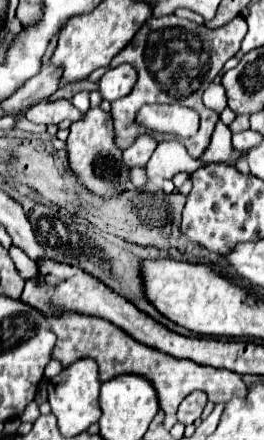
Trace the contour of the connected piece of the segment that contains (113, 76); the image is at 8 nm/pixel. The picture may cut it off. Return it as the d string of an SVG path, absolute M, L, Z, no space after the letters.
M120 65L116 69L108 69L100 79L100 93L106 101L120 99L130 93L136 83L136 71L132 65Z

